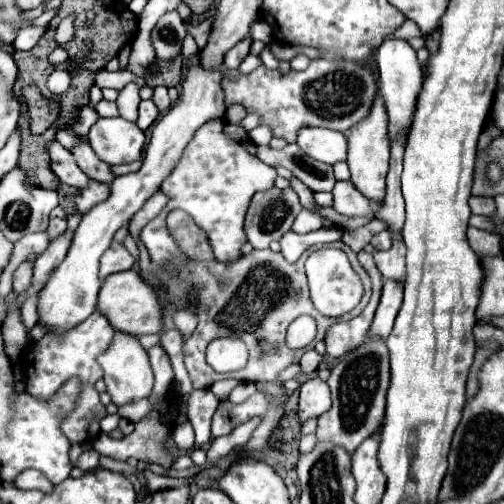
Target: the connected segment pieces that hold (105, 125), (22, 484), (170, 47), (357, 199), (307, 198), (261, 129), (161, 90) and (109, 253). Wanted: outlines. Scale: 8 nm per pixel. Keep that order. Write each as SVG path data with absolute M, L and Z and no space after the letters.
M120 116L100 118L90 128L88 140L94 152L110 166L140 160L146 144L144 132L134 122L128 122Z
M26 470L24 474L20 474L20 478L16 478L16 486L20 490L42 490L42 492L52 492L52 484L48 479L36 470Z
M176 12L166 14L160 18L160 22L154 26L150 34L150 42L154 46L158 60L172 60L180 54L182 42L186 36L186 28L182 24L182 18Z
M336 182L334 190L334 210L344 214L344 216L366 216L372 210L372 204L368 202L368 198L364 198L356 186L352 186L352 182Z
M292 178L290 184L292 184L292 188L296 190L296 194L300 196L302 206L304 206L304 208L310 208L310 206L314 204L314 200L312 200L312 190L308 190L308 188L298 180L298 178Z
M256 126L254 130L248 132L248 138L254 144L268 144L272 140L272 130L268 126Z
M156 86L156 88L154 88L154 98L152 98L152 100L154 100L154 104L158 106L160 112L166 112L166 110L170 108L170 104L172 104L166 86Z
M112 242L112 246L104 252L102 260L100 260L100 280L108 278L114 272L122 272L122 270L130 270L134 266L134 256L130 256L130 252L124 248L124 244Z

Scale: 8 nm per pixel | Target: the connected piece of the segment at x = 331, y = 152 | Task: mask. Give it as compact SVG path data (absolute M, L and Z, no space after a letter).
M304 128L298 130L296 144L310 158L316 158L326 164L336 164L340 160L346 160L348 144L342 132L324 130L324 128Z

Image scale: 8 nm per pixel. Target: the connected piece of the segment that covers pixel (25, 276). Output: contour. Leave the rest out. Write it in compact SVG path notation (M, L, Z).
M22 262L20 268L14 272L14 290L16 292L24 292L26 286L30 284L32 279L32 267L30 262Z

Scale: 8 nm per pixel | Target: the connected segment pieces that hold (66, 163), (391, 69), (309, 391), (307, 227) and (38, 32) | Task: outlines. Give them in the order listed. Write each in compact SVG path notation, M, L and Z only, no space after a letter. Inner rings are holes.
M52 142L48 148L48 154L50 154L52 172L58 176L60 182L76 188L84 188L90 184L90 178L76 166L74 156L64 146L60 146L58 142Z
M390 38L382 42L382 46L376 52L376 62L380 68L380 90L384 94L386 110L390 118L388 136L392 140L412 122L416 94L420 92L420 86L422 86L422 66L416 58L416 50L406 40L398 40L398 38Z
M320 378L308 380L300 386L300 410L298 416L306 422L312 416L322 416L330 408L330 388Z
M302 210L302 212L296 216L292 230L296 230L296 232L302 234L302 232L318 230L318 228L322 228L322 226L324 226L324 218L318 218L318 214L314 214L314 212Z
M48 24L46 26L30 26L30 28L24 28L24 30L20 30L18 32L18 36L16 36L16 40L14 40L14 46L18 48L18 50L30 50L30 48L34 48L36 44L38 44L38 40L40 40L40 36L44 34L48 30Z

